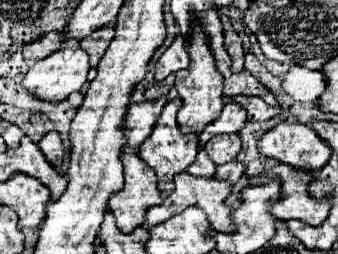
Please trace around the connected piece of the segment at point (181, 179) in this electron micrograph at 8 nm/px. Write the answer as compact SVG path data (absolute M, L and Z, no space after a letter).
M181 172L175 176L175 190L163 200L163 204L159 206L151 206L147 210L147 216L145 216L145 226L147 228L153 228L157 226L159 222L183 212L183 208L187 206L199 206L201 210L205 210L207 214L207 220L211 222L211 226L215 230L233 230L233 224L231 224L231 218L229 218L229 208L225 206L225 198L229 196L231 192L231 186L229 184L223 184L223 180L217 180L217 178L197 178L197 176L191 176L189 172Z

